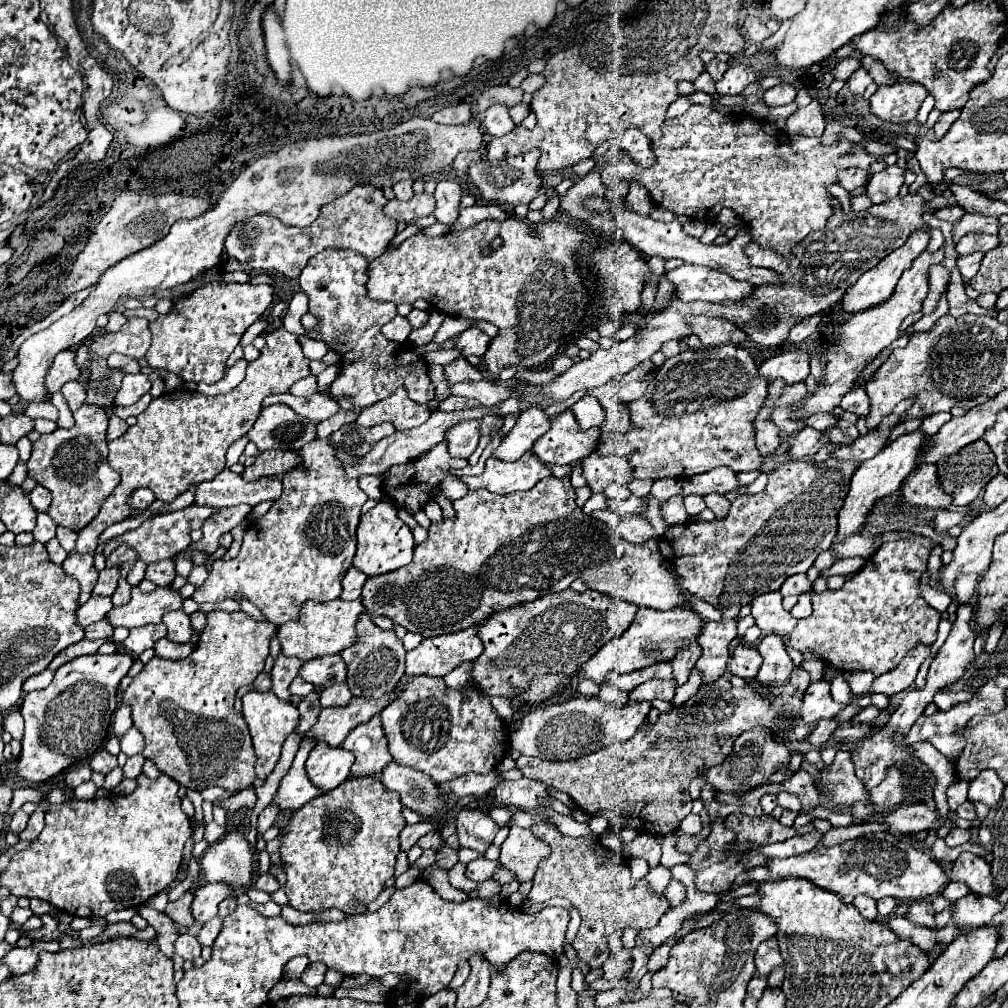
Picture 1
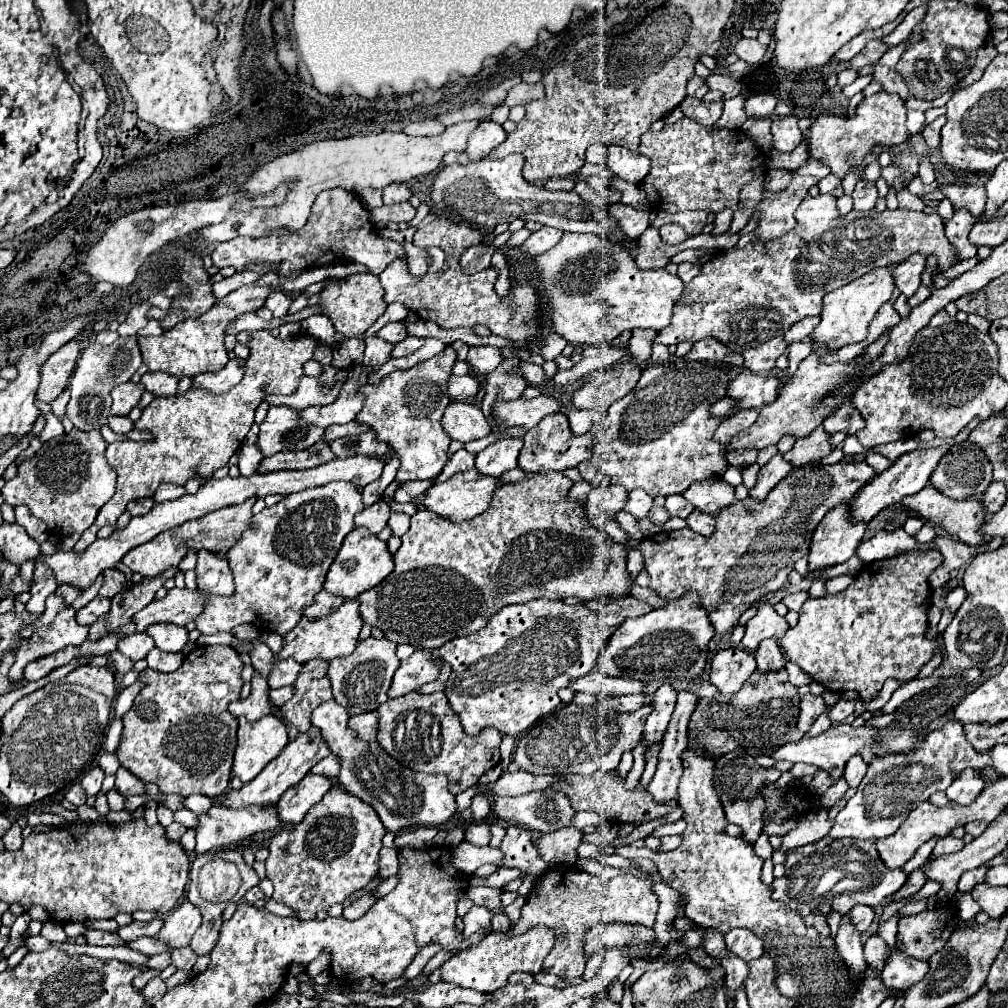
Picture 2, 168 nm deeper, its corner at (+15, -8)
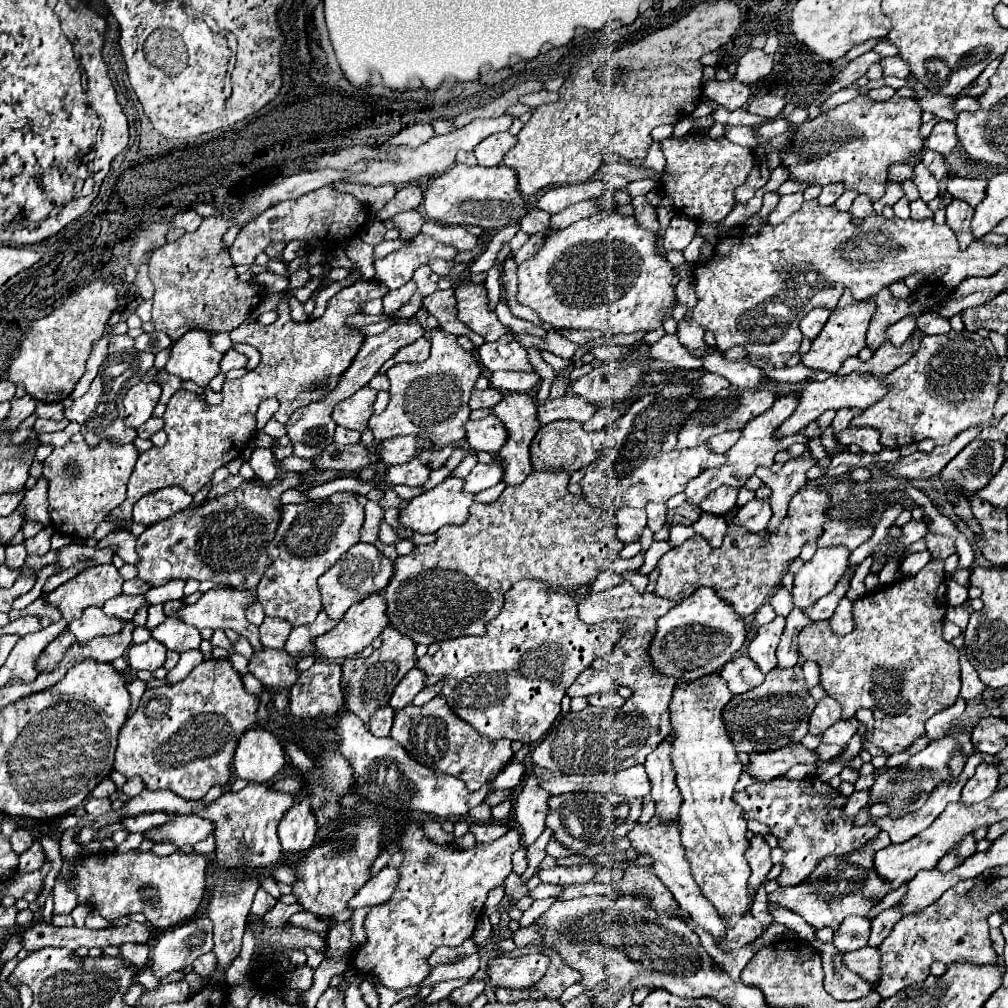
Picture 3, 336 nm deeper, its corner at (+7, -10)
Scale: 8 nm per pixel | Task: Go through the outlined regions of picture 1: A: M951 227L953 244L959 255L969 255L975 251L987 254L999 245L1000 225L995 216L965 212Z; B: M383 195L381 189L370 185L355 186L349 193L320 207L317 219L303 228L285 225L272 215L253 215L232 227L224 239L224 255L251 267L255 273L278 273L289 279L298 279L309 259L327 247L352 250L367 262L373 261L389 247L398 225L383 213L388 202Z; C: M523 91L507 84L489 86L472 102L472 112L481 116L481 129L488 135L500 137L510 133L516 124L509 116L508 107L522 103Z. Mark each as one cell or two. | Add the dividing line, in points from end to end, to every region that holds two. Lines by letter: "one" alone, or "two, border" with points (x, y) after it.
A: two, border (997, 235), (969, 232), (955, 244)
B: one
C: two, border (507, 108), (502, 102), (495, 102), (481, 115)

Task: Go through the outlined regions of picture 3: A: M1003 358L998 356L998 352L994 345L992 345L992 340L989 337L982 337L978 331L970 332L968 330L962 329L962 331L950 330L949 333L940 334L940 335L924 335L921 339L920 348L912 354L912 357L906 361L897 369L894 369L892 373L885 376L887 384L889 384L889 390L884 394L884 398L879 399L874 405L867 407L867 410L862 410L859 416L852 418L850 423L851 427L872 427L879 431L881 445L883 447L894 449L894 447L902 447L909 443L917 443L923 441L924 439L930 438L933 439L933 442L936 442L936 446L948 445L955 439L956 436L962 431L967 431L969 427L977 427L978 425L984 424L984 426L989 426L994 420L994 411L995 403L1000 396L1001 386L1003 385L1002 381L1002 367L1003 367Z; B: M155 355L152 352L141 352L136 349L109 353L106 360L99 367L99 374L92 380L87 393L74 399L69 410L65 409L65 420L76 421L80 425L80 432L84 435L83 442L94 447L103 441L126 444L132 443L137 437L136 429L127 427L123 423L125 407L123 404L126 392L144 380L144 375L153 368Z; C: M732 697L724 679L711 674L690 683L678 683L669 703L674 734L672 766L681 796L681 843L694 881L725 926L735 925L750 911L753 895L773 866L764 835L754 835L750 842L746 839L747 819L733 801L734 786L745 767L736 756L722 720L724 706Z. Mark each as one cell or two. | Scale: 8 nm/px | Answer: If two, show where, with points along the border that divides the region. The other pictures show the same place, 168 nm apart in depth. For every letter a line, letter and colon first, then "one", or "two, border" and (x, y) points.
A: one
B: one
C: two, border (749, 842), (744, 857), (750, 870), (747, 878), (748, 889), (753, 894)

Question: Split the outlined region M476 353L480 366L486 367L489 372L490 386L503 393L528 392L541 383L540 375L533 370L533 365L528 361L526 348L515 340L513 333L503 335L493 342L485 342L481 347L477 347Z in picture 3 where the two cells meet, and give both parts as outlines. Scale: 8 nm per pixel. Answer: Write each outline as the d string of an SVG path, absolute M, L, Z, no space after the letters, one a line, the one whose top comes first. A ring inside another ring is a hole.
M513 333L501 336L493 342L485 342L477 347L476 357L480 366L486 367L489 374L503 371L533 371L524 346L518 343Z
M498 370L489 374L490 386L501 392L528 392L532 387L541 383L540 375L533 371L503 371Z

